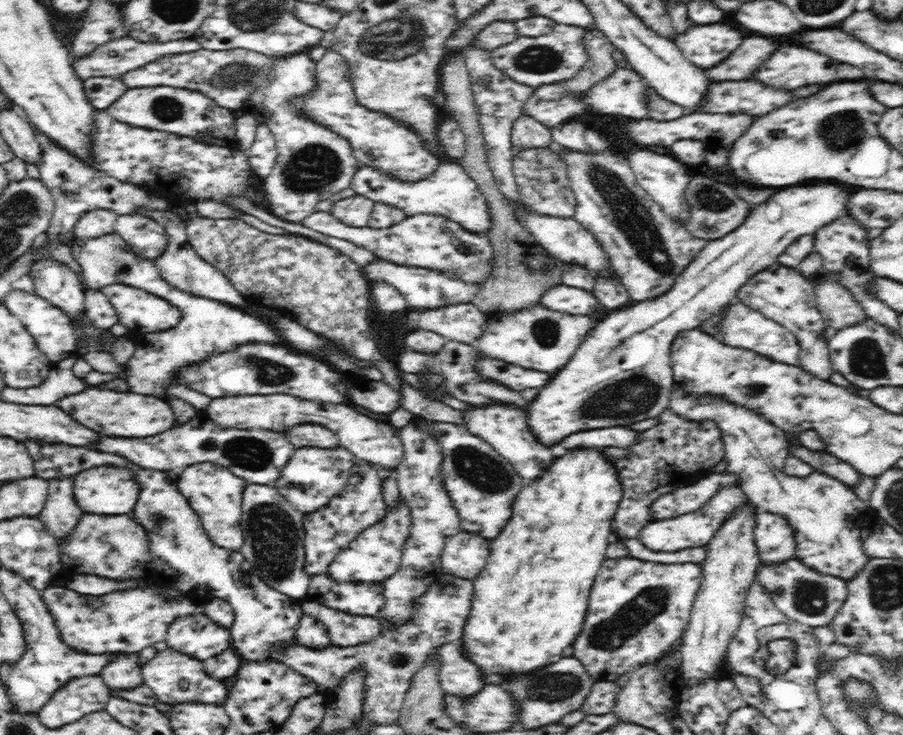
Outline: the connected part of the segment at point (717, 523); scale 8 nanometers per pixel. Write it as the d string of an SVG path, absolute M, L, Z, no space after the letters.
M724 486L713 498L710 498L709 502L694 512L684 513L671 519L650 521L650 524L640 530L638 540L648 550L654 552L678 552L689 548L704 547L720 530L720 526L732 516L732 512L746 504L752 505L740 487Z

